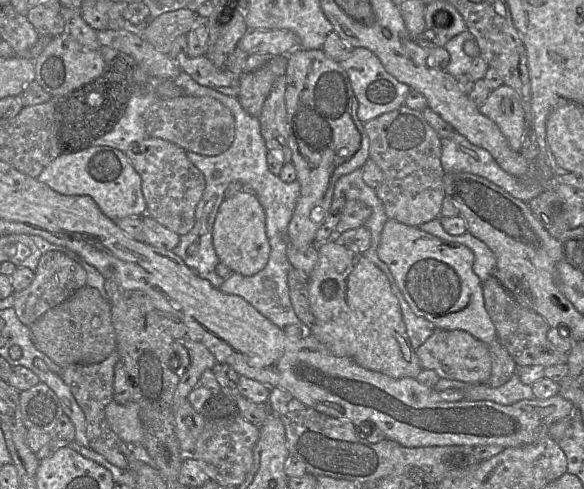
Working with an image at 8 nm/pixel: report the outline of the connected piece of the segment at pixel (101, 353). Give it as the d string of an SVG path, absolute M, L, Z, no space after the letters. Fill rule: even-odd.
M88 285L40 316L30 326L30 333L35 348L60 367L72 364L97 364L116 349L111 304L97 289Z

